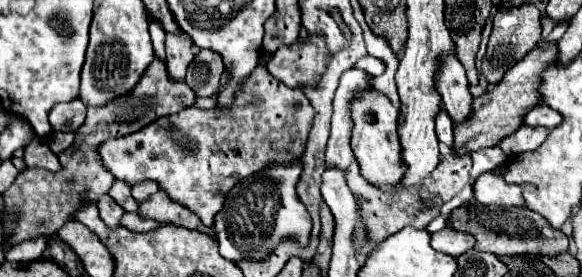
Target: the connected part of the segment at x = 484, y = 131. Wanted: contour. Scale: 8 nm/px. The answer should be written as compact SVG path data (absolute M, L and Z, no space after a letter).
M538 45L520 63L506 71L506 75L494 89L476 97L472 101L470 115L462 123L454 123L454 155L462 157L486 147L496 147L504 137L512 135L512 131L522 125L524 111L536 105L536 71L540 71L540 67L552 65L552 59L556 59L556 45Z

